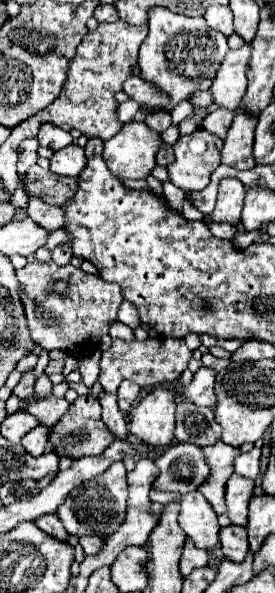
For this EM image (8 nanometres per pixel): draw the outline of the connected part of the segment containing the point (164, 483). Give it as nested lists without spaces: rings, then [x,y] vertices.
[[[173,444],[157,458],[161,474],[153,482],[155,490],[189,494],[195,492],[211,474],[203,450],[195,444]]]

